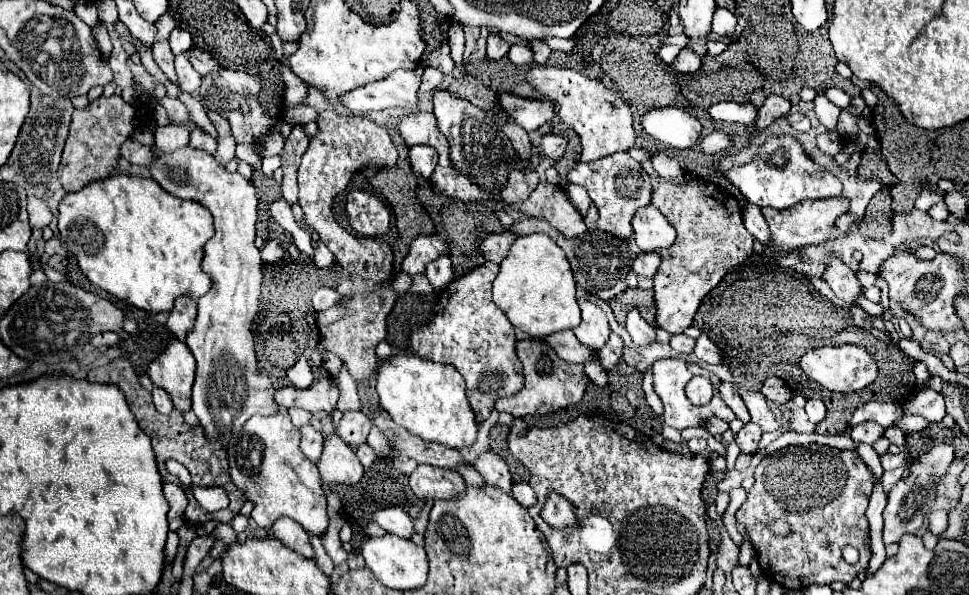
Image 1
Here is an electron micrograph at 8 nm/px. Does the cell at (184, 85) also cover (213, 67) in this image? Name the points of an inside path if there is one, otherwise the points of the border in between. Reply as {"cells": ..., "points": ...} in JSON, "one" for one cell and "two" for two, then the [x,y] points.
{"cells":"two","points":[[191,49],[191,63],[193,64],[193,67],[199,72],[199,75],[202,75],[202,77]]}

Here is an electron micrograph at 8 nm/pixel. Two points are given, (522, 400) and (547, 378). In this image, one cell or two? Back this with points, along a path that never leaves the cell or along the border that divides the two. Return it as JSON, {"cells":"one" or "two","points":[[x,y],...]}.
{"cells":"one","points":[[536,392]]}

